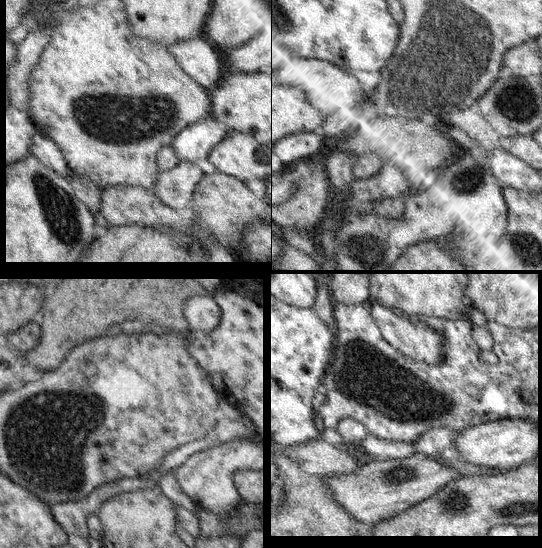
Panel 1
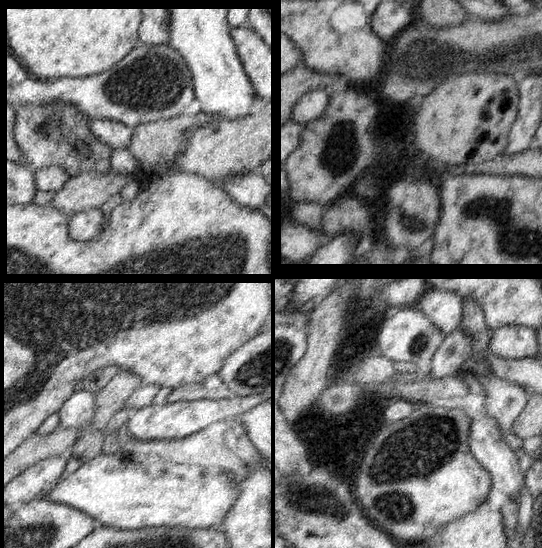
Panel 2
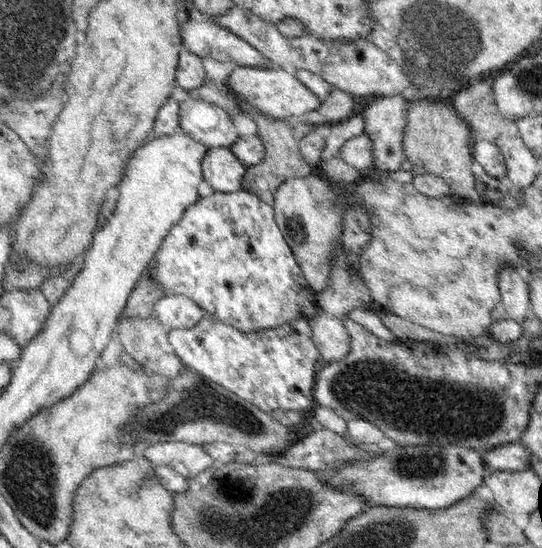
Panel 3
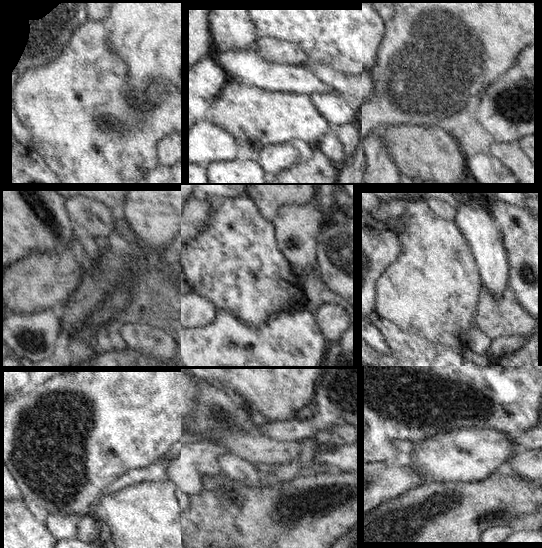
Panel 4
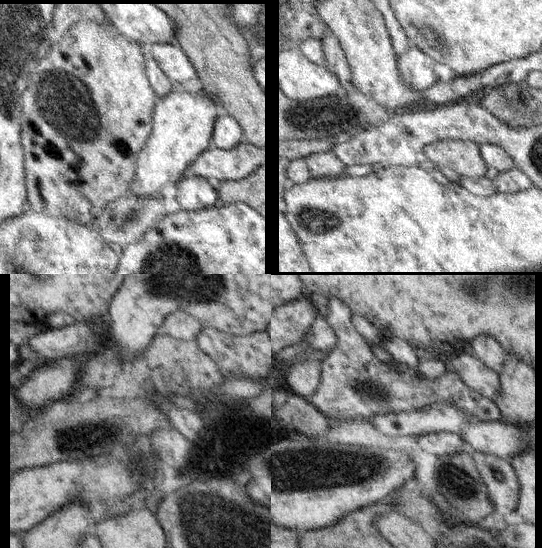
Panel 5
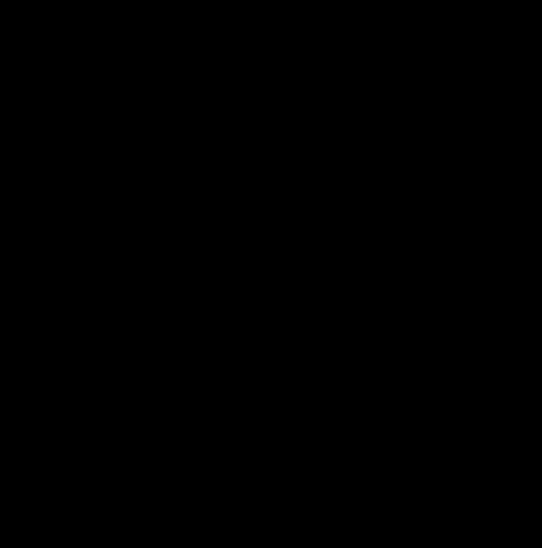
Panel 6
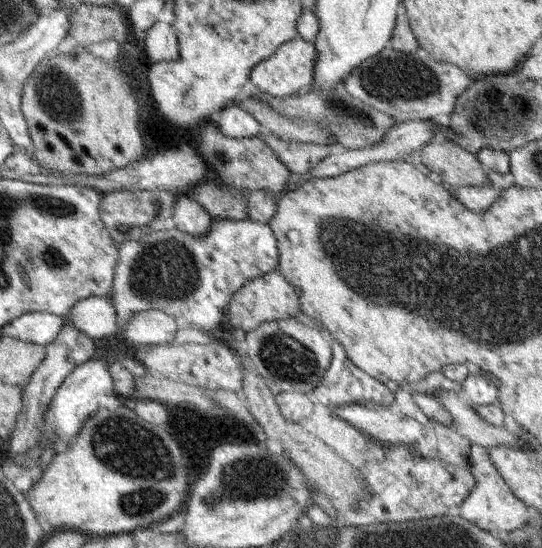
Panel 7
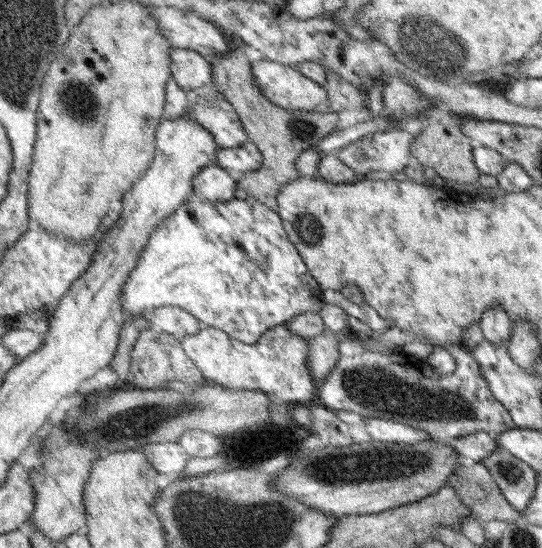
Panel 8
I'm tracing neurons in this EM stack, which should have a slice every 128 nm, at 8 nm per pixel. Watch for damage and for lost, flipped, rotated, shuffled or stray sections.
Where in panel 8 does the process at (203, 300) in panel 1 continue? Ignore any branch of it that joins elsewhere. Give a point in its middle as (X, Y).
(176, 321)

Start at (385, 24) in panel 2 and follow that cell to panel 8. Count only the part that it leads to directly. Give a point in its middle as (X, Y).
(190, 71)

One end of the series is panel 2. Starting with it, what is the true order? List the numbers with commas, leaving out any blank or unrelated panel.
2, 7, 5, 8, 3, 4, 1

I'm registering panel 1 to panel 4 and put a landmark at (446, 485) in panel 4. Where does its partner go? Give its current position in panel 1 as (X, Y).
(443, 483)

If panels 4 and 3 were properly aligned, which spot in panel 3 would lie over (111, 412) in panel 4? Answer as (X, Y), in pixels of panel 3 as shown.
(98, 414)

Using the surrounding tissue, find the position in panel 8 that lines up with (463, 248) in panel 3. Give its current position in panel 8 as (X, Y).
(460, 250)

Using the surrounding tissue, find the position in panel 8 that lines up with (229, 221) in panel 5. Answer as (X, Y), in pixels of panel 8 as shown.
(235, 217)

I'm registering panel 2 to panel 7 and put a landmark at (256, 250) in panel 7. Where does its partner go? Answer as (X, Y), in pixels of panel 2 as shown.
(297, 245)

